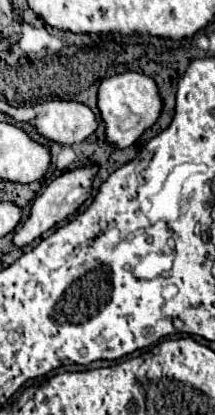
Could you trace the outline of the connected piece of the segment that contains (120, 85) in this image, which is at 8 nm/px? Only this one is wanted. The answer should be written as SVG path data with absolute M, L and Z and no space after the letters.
M126 71L114 77L108 77L100 83L98 89L98 107L102 119L106 123L106 139L120 149L134 145L140 135L150 129L162 111L162 97L158 93L158 85L152 77L136 71Z

